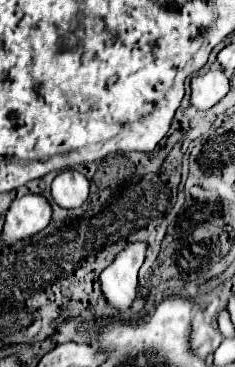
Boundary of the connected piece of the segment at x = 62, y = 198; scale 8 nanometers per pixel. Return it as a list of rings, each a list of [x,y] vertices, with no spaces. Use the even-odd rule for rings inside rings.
[[[76,170],[60,172],[52,182],[54,202],[66,210],[80,208],[88,198],[88,190],[90,190],[88,178]]]

